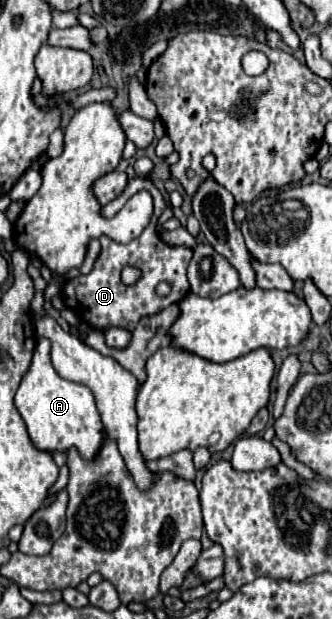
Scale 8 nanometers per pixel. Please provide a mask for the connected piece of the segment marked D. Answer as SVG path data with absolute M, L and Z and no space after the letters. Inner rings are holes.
M135 177L127 183L125 191L115 197L113 201L109 201L107 205L101 207L101 215L103 217L113 217L135 193L147 189L151 193L154 201L153 215L150 219L147 229L129 245L121 245L115 243L113 239L101 235L101 253L93 265L93 269L87 275L79 275L75 279L69 279L63 283L61 289L61 297L65 301L65 305L75 311L75 315L81 319L81 323L87 323L93 329L105 331L109 327L119 327L125 331L133 331L139 323L139 319L149 317L159 313L161 309L179 303L187 293L189 293L189 283L187 283L187 265L193 257L193 251L189 247L173 247L167 245L161 235L157 233L156 223L161 216L163 210L167 207L163 195L159 193L159 189L151 183L151 179L147 177ZM125 265L137 267L141 271L141 279L135 285L123 285L121 281L121 269ZM159 281L169 281L171 283L171 295L169 297L159 297L155 293L155 287Z

